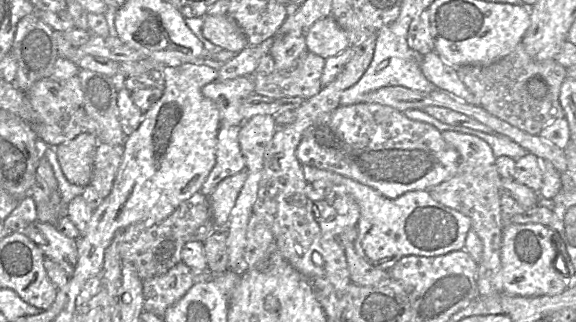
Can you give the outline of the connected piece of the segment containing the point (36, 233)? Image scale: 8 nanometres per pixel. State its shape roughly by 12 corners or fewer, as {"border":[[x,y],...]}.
{"border":[[49,223],[23,231],[69,279],[78,263],[78,244]]}

